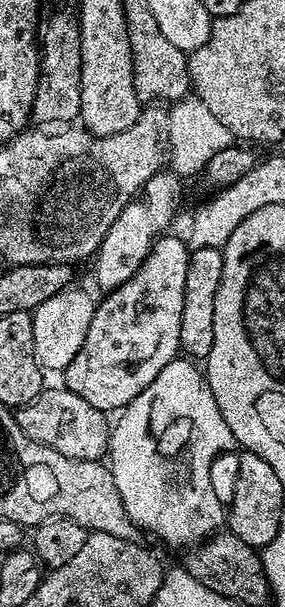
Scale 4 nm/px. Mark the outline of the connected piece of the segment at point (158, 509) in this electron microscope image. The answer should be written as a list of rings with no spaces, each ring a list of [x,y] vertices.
[[[187,358],[170,360],[165,370],[161,370],[161,374],[157,374],[157,378],[122,409],[120,416],[123,417],[116,424],[114,421],[111,428],[109,467],[113,482],[117,482],[121,502],[135,525],[142,531],[144,528],[160,536],[167,544],[194,545],[224,523],[225,504],[219,501],[211,485],[211,463],[218,452],[236,447],[233,430],[229,430],[225,418],[221,418],[221,410],[217,410],[213,390],[207,385],[204,373],[200,369],[198,372],[190,363],[194,364]]]

